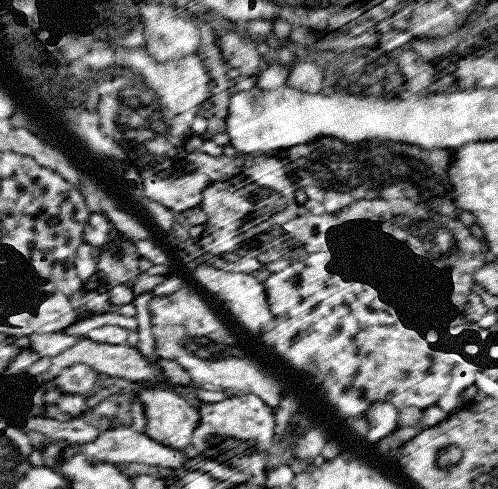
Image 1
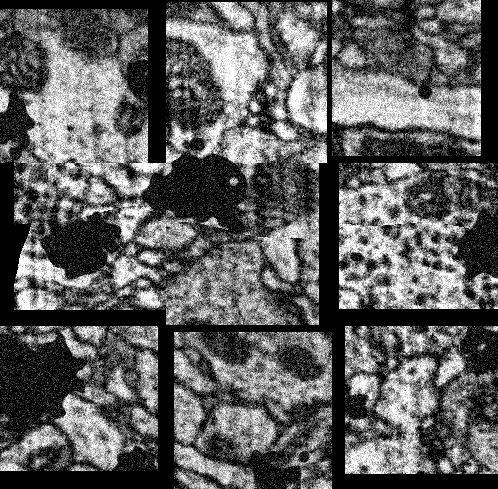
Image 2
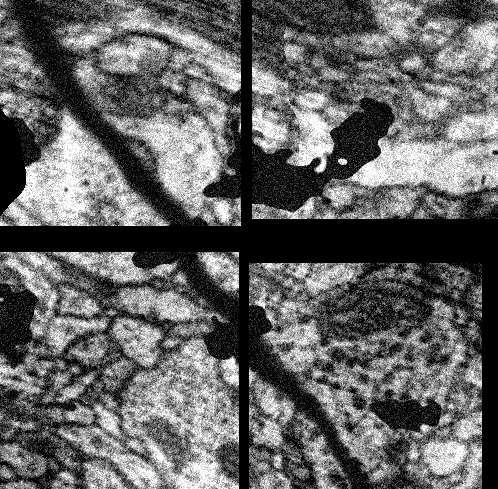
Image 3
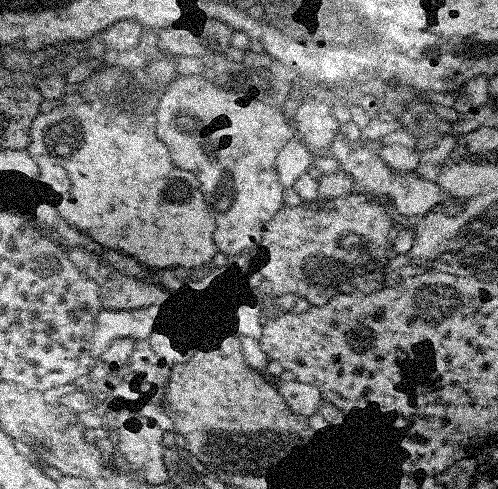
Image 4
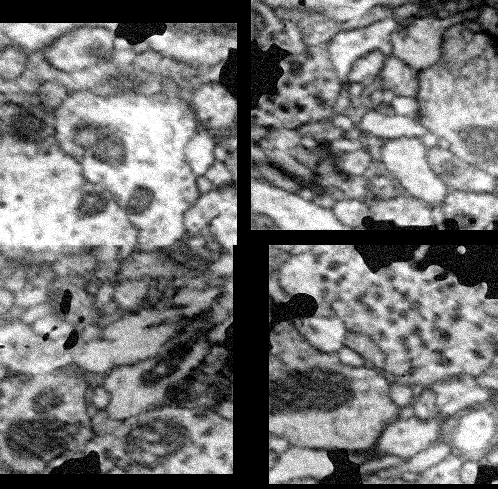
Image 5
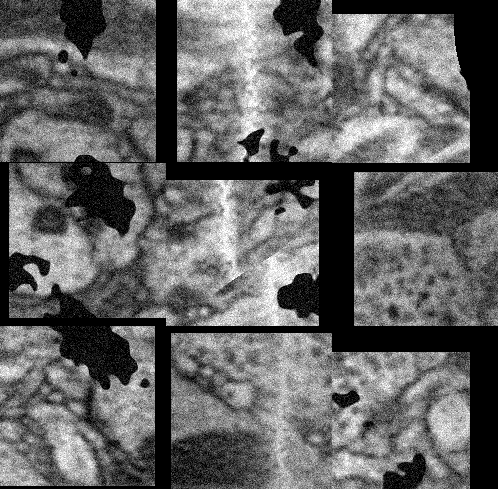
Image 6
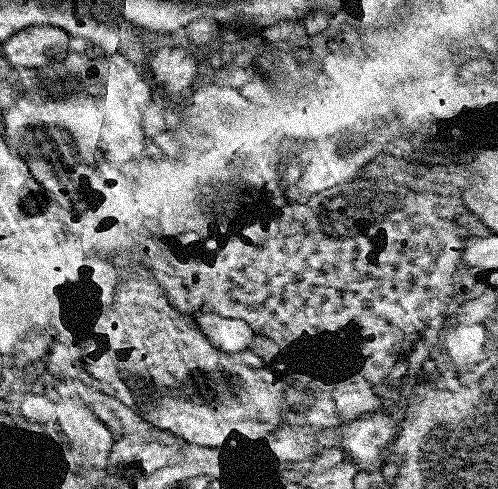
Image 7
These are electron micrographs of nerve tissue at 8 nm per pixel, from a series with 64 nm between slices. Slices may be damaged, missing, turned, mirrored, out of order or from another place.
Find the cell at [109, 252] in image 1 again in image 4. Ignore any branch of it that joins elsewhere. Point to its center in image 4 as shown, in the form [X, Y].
[118, 354]

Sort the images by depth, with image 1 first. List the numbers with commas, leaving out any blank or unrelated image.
1, 2, 3, 7, 5, 4, 6

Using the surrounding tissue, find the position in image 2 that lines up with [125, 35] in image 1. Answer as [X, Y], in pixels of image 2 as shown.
[186, 11]

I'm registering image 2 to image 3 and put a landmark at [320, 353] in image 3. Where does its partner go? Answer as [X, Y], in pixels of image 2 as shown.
[439, 237]

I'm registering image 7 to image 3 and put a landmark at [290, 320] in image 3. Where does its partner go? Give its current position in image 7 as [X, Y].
[292, 225]

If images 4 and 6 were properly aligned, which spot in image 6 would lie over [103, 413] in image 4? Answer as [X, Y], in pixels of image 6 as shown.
[31, 436]

